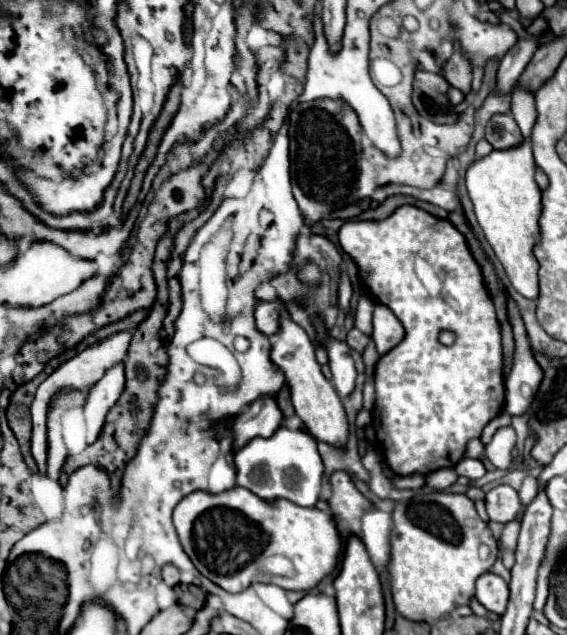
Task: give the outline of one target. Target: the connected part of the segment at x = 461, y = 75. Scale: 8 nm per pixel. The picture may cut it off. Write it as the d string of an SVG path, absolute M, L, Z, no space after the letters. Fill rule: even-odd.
M455 45L453 57L443 67L443 75L445 75L445 79L449 81L451 87L457 87L463 93L469 93L469 89L471 89L471 65L463 57L459 45Z

